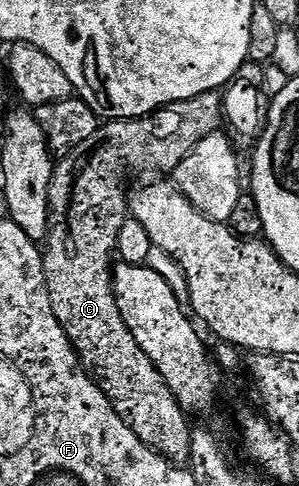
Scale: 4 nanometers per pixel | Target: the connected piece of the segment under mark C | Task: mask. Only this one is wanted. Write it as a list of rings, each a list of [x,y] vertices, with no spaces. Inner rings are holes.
[[[212,90],[211,92],[203,92],[199,96],[191,96],[191,100],[179,100],[170,106],[162,106],[160,110],[155,110],[143,118],[106,121],[104,125],[97,129],[95,136],[91,136],[91,140],[83,140],[83,144],[79,144],[79,148],[75,148],[70,154],[64,155],[64,157],[54,165],[53,175],[51,176],[51,190],[49,192],[49,232],[43,243],[45,283],[47,284],[47,292],[51,296],[51,310],[55,313],[55,318],[58,320],[60,327],[63,328],[64,334],[68,336],[68,340],[76,351],[78,358],[82,361],[83,367],[90,372],[97,386],[103,391],[104,395],[107,396],[109,403],[115,408],[115,412],[119,418],[132,428],[132,431],[143,440],[145,446],[152,448],[157,454],[164,455],[169,462],[176,466],[183,466],[188,463],[191,454],[193,428],[192,425],[189,426],[186,411],[184,411],[178,401],[175,400],[174,393],[171,392],[166,381],[159,375],[159,370],[155,368],[150,357],[143,352],[143,348],[136,343],[135,336],[131,334],[131,330],[127,328],[127,324],[123,321],[122,313],[119,312],[119,307],[117,307],[117,302],[113,295],[113,279],[111,277],[111,261],[109,262],[109,257],[114,257],[117,249],[117,237],[127,217],[127,189],[125,190],[124,182],[125,173],[127,173],[128,170],[166,170],[166,172],[172,172],[204,137],[211,136],[212,133],[222,129],[224,112],[225,99],[222,91]]]

